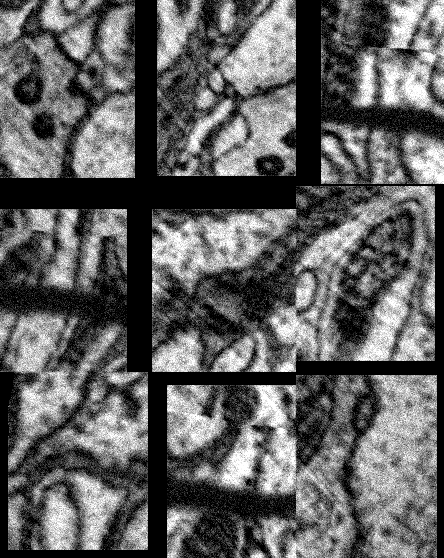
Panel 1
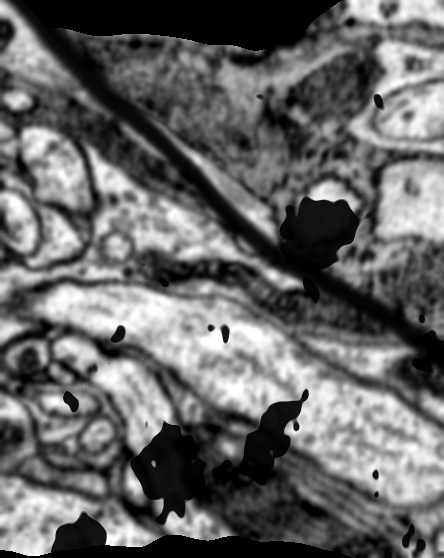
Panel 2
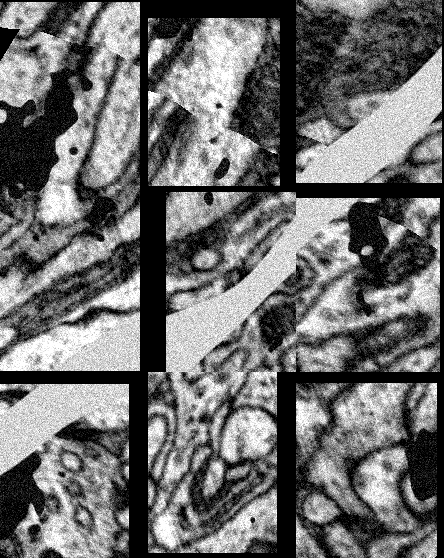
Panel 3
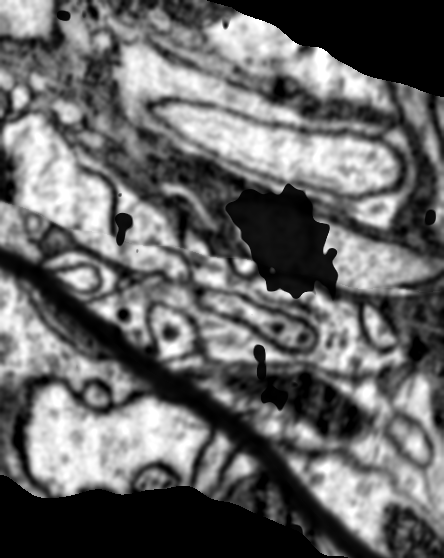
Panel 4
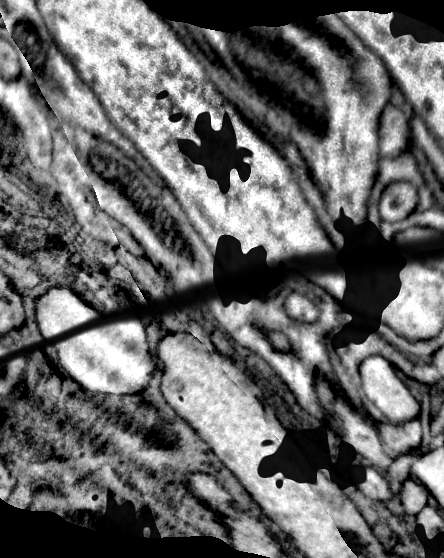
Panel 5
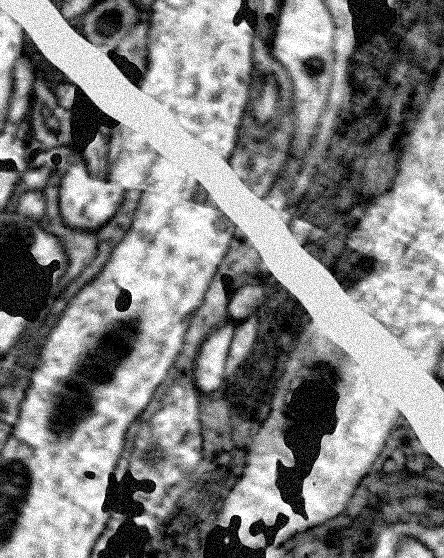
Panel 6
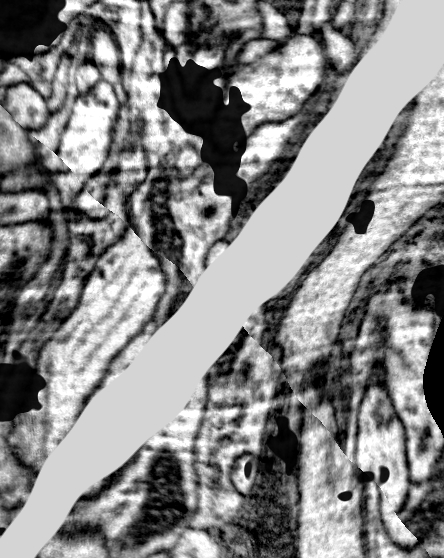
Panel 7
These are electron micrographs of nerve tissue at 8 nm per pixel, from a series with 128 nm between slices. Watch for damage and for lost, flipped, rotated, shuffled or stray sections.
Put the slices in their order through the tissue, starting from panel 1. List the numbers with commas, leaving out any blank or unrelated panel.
1, 4, 3, 7, 2, 5, 6

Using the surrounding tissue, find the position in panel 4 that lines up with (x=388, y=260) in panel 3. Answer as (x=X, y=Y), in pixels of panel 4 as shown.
(x=341, y=405)

